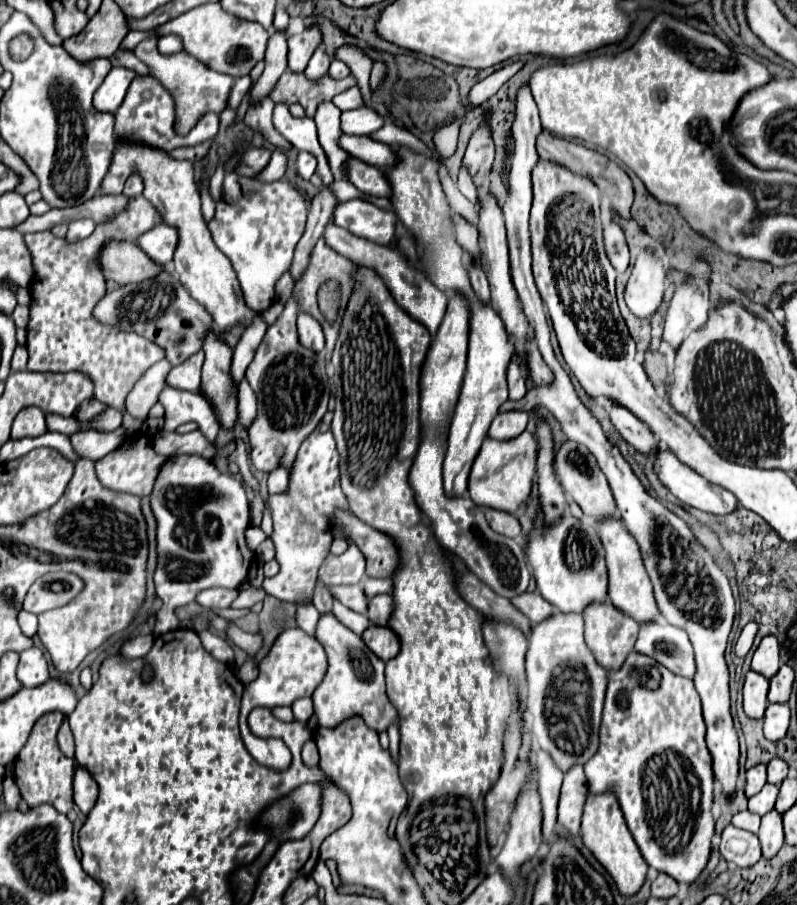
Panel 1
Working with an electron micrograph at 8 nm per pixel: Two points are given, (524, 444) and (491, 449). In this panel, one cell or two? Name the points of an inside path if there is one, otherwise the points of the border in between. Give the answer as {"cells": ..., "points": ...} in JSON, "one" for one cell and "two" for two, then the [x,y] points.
{"cells":"one","points":[[508,450]]}

